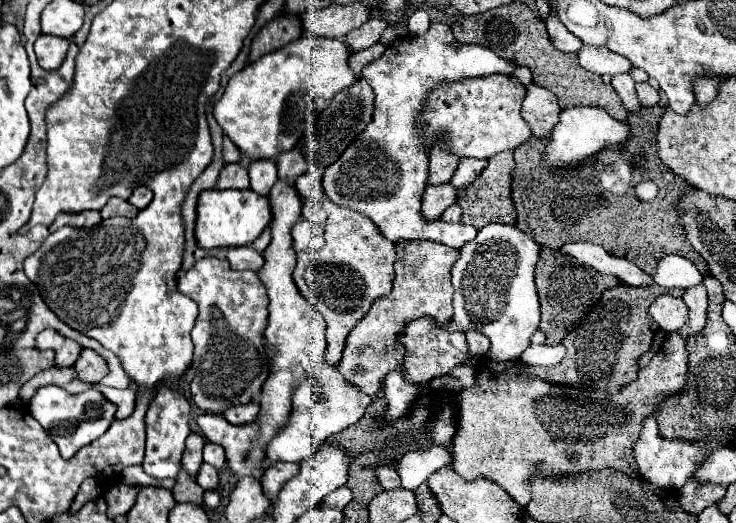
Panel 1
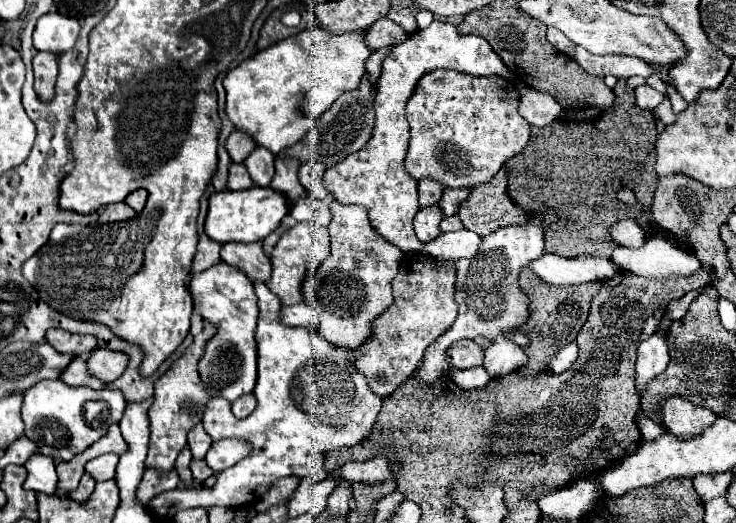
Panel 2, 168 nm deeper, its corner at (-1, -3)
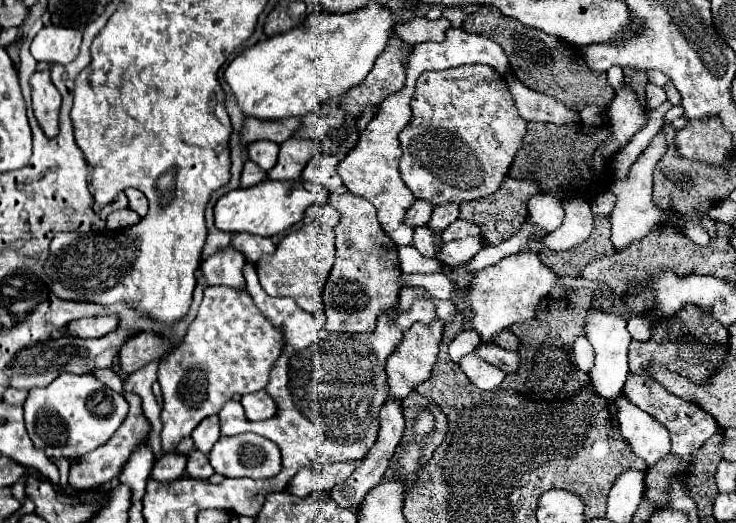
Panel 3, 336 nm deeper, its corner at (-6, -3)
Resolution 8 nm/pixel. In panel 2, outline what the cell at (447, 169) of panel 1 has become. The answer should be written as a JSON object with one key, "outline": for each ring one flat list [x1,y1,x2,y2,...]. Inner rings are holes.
{"outline":[[421,179,417,191,419,191,419,205,421,207,437,205,443,195,443,187,437,187,437,183,433,183,433,179]]}

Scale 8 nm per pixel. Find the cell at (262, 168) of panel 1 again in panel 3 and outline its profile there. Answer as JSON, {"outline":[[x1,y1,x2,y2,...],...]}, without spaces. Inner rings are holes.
{"outline":[[256,141,248,147,248,157,264,171,268,173,278,157,278,143,274,141]]}

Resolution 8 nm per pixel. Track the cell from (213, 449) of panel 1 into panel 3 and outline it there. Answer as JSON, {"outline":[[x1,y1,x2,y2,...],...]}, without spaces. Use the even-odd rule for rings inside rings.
{"outline":[[256,433,220,437,208,457,210,457,210,465,214,467,214,471,224,477,266,479,266,477,274,477,280,471,280,449,270,439,260,437]]}

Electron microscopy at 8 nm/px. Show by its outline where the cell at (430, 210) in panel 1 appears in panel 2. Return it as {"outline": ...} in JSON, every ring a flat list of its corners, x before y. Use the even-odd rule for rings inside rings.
{"outline":[[437,205,423,207,415,215,413,227,415,227,415,233,417,233,421,243,429,243,429,241,433,241,441,233,441,229,439,229,441,219,443,219,443,215,441,215,441,209]]}

